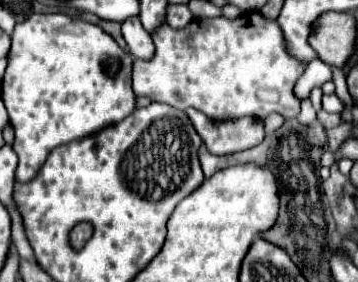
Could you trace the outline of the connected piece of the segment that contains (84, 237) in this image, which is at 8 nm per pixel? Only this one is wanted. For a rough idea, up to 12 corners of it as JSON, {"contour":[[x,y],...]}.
{"contour":[[80,223],[70,233],[76,249],[92,237],[90,223]]}

